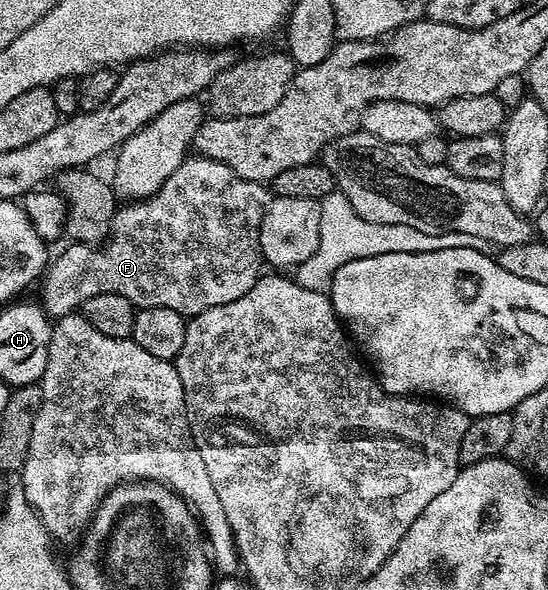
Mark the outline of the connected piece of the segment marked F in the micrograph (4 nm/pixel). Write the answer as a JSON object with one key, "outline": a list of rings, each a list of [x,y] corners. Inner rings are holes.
{"outline":[[[188,156],[179,165],[177,172],[173,172],[173,176],[169,176],[169,180],[165,180],[165,184],[161,186],[157,193],[150,194],[148,198],[128,201],[118,207],[110,237],[102,245],[87,246],[85,243],[65,245],[67,247],[64,248],[63,255],[56,262],[54,259],[42,275],[43,298],[41,297],[41,305],[47,311],[48,318],[58,320],[66,314],[76,313],[83,307],[85,300],[102,294],[125,296],[125,300],[132,302],[136,308],[173,308],[173,312],[184,316],[194,316],[205,312],[209,308],[217,308],[221,304],[233,304],[233,300],[241,300],[241,296],[245,296],[245,292],[249,292],[249,288],[253,288],[253,284],[261,276],[261,269],[259,270],[259,266],[261,267],[259,229],[261,228],[261,220],[265,220],[265,212],[269,208],[272,197],[272,191],[262,182],[245,180],[241,176],[237,176],[237,172],[233,172],[233,168],[229,168],[212,158]]]}

